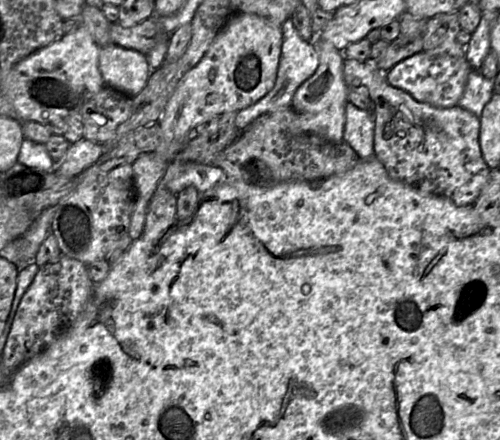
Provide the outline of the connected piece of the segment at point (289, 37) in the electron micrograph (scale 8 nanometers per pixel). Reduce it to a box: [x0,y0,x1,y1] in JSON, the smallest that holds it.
[234,18,319,131]

